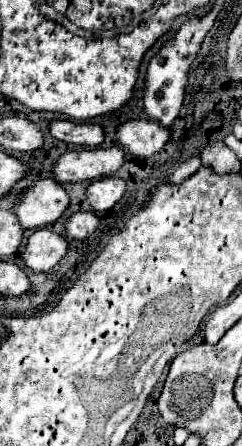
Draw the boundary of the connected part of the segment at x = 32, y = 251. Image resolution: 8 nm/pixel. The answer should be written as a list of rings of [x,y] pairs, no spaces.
[[[37,230],[29,236],[27,248],[23,252],[23,260],[27,268],[33,272],[47,272],[59,264],[59,260],[67,254],[67,238],[51,232],[51,230]]]

